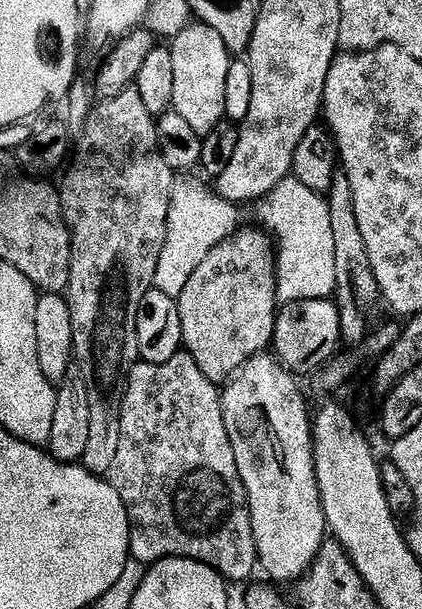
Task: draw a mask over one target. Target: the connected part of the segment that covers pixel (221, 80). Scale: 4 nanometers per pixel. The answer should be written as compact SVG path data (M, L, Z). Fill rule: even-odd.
M192 22L170 40L173 53L173 101L171 106L198 135L208 135L227 119L225 113L225 81L233 56L227 50L221 33L203 22Z

